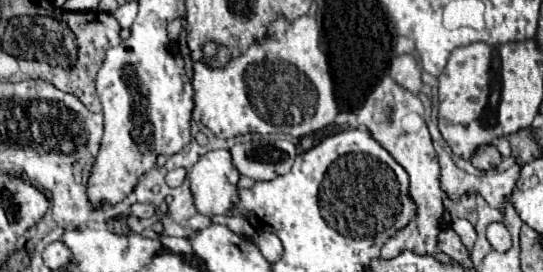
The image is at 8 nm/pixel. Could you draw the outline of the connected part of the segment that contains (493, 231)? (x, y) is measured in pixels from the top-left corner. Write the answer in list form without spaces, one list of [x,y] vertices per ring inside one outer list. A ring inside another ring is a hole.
[[[502,222],[490,224],[486,236],[488,236],[488,242],[492,244],[492,248],[498,250],[498,252],[506,252],[506,250],[510,250],[510,246],[512,246],[510,232],[506,230],[506,226],[504,226]]]

